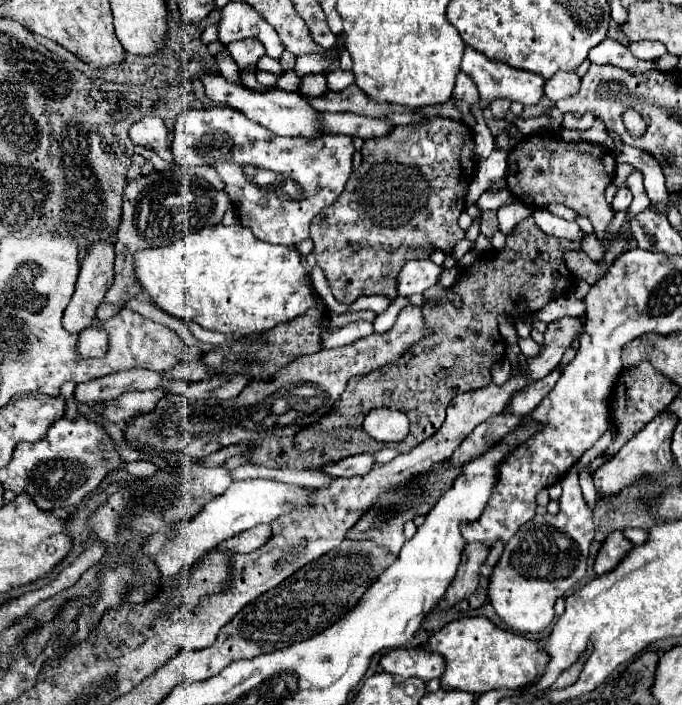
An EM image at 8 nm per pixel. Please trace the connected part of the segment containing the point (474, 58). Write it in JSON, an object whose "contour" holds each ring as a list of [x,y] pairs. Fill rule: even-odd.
{"contour":[[[469,46],[465,48],[461,70],[465,74],[471,74],[471,78],[475,78],[475,84],[479,86],[479,92],[481,92],[481,100],[487,102],[487,104],[491,104],[495,98],[507,98],[507,100],[519,102],[523,106],[535,106],[535,104],[541,102],[543,88],[545,88],[545,82],[547,82],[539,74],[527,74],[525,70],[511,70],[503,64],[487,62],[487,58],[483,58],[483,54],[475,54],[475,50],[471,50]]]}

